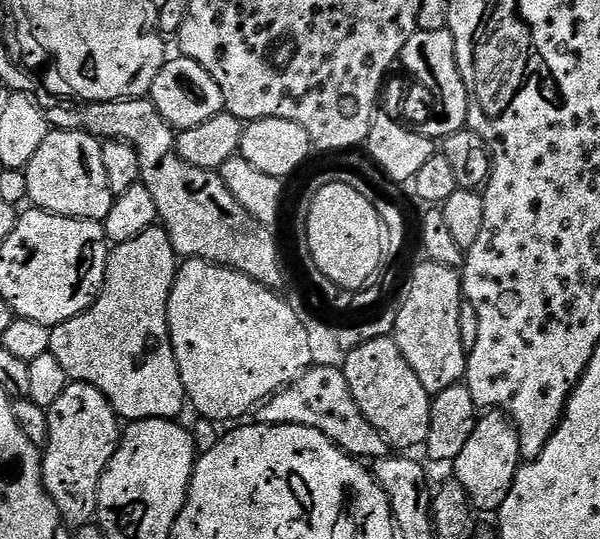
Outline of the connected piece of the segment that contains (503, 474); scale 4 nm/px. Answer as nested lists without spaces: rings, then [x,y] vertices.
[[[488,410],[477,419],[474,426],[474,434],[470,434],[462,454],[458,454],[458,458],[454,462],[454,468],[456,468],[454,478],[460,483],[462,490],[466,490],[468,500],[472,504],[473,509],[480,510],[480,508],[485,508],[486,511],[495,513],[502,506],[502,502],[506,502],[506,494],[510,494],[510,486],[518,474],[521,463],[520,435],[516,425],[504,412]]]

